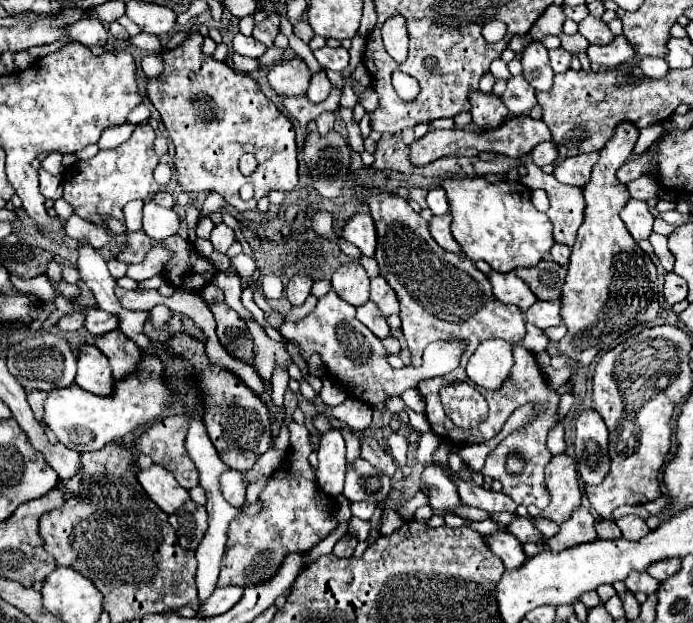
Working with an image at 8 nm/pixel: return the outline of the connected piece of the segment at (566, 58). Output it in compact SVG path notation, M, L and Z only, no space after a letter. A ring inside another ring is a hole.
M559 47L559 49L551 49L549 51L549 61L551 61L551 67L555 73L563 73L569 69L569 63L571 63L571 55Z

